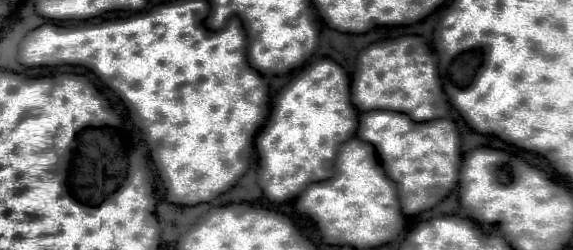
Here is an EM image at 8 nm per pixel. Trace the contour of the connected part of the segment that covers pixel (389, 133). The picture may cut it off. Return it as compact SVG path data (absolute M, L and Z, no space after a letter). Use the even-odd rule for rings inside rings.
M374 109L360 115L358 137L376 147L384 163L386 175L398 187L402 211L406 215L416 215L420 211L432 209L456 187L462 157L460 157L460 133L454 121L434 119L416 123L406 113Z

